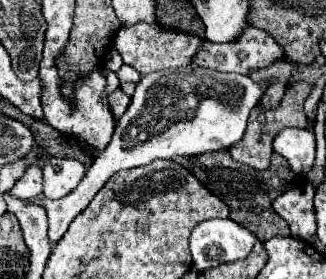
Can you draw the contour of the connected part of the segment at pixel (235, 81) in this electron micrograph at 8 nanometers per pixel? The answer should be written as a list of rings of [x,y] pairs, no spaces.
[[[193,63],[183,67],[183,69],[161,69],[161,71],[143,75],[135,87],[135,93],[131,97],[131,105],[127,107],[127,111],[123,113],[123,117],[115,125],[115,133],[113,133],[111,143],[99,153],[99,157],[95,157],[93,165],[87,169],[87,177],[83,177],[83,181],[73,189],[73,193],[69,193],[63,199],[53,201],[53,199],[39,197],[39,203],[47,209],[47,215],[49,215],[49,241],[51,241],[51,245],[59,243],[59,239],[67,231],[69,223],[91,203],[91,199],[97,195],[97,191],[117,171],[149,165],[155,159],[191,157],[197,153],[229,149],[231,145],[235,145],[245,133],[245,125],[247,125],[247,117],[249,117],[251,109],[261,101],[267,87],[269,87],[267,81],[255,83],[249,75],[221,73],[221,71],[197,67]]]

